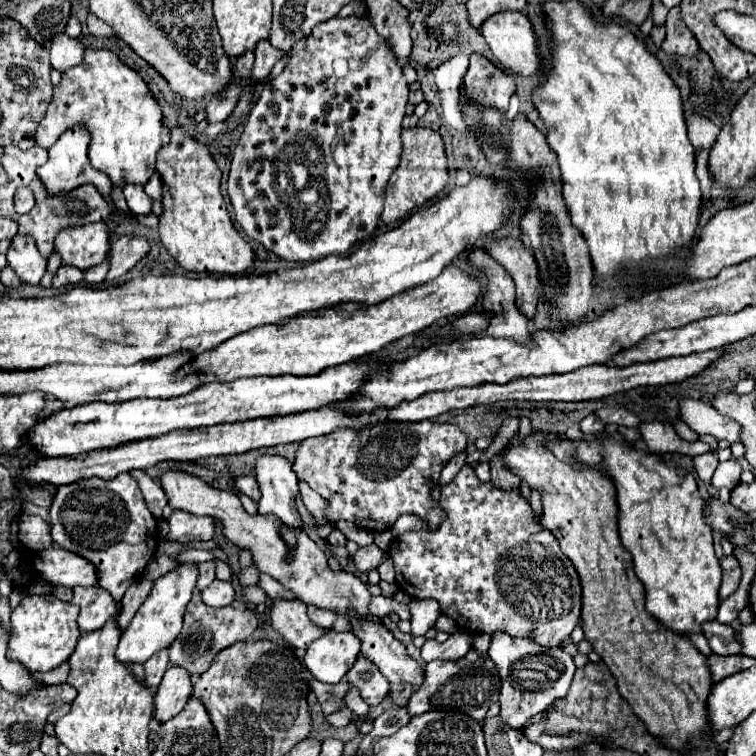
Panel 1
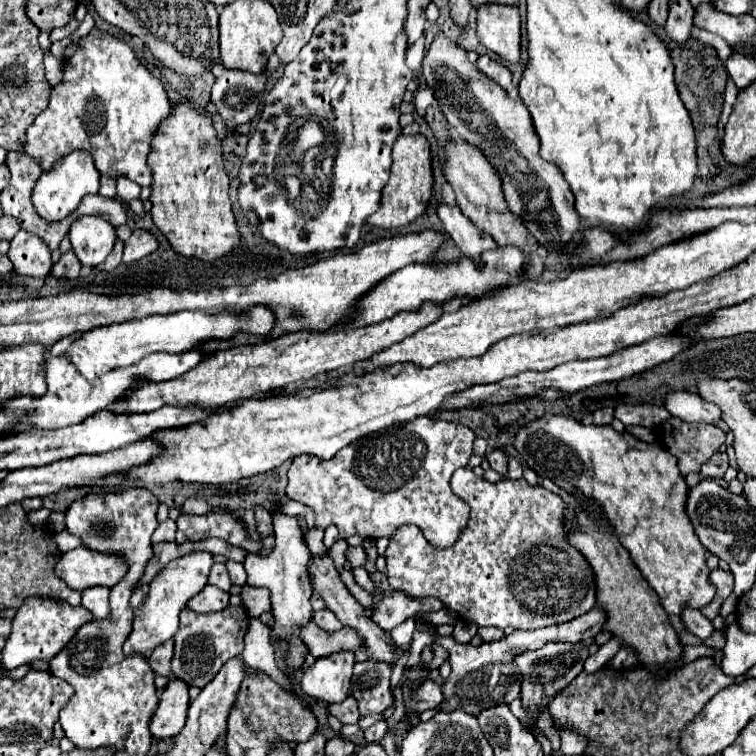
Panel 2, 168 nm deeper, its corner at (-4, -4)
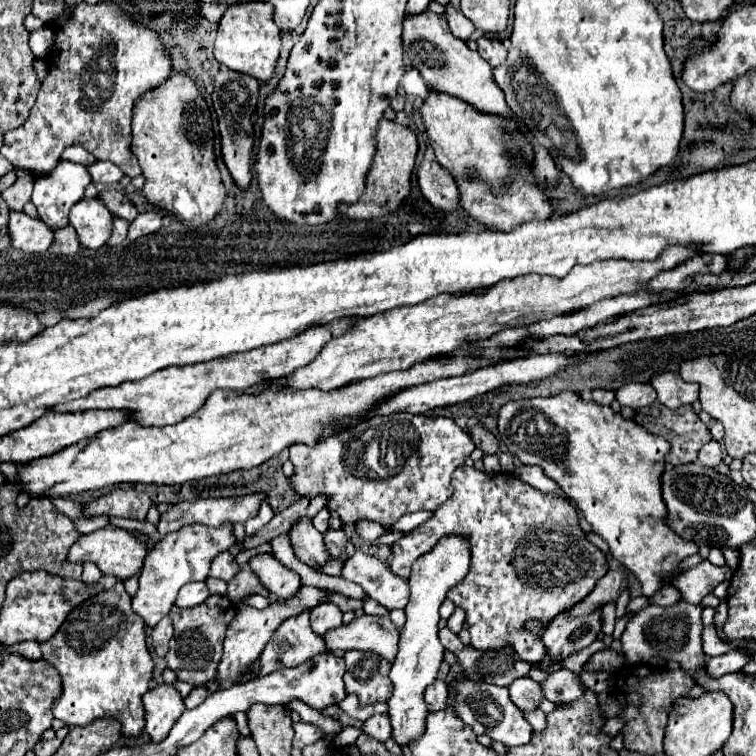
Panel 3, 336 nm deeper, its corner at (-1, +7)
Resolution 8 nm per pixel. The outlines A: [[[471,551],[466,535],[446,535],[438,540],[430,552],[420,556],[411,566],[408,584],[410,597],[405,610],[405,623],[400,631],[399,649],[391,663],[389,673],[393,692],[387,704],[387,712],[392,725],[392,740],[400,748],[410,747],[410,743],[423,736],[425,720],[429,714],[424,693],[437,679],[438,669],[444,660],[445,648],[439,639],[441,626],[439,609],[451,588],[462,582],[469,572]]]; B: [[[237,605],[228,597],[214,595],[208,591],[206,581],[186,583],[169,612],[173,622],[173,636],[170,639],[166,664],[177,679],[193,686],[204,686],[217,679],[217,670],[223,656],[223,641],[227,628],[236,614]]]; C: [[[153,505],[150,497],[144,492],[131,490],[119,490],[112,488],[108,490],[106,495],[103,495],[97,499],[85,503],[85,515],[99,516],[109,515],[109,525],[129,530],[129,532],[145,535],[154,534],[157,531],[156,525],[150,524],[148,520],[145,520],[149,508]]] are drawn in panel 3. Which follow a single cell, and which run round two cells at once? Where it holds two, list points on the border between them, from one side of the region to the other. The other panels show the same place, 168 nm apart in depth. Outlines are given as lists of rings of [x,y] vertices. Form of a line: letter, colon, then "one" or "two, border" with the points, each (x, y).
A: one
B: two, border (211, 595), (191, 607), (174, 605)
C: two, border (110, 516), (127, 517), (144, 519)

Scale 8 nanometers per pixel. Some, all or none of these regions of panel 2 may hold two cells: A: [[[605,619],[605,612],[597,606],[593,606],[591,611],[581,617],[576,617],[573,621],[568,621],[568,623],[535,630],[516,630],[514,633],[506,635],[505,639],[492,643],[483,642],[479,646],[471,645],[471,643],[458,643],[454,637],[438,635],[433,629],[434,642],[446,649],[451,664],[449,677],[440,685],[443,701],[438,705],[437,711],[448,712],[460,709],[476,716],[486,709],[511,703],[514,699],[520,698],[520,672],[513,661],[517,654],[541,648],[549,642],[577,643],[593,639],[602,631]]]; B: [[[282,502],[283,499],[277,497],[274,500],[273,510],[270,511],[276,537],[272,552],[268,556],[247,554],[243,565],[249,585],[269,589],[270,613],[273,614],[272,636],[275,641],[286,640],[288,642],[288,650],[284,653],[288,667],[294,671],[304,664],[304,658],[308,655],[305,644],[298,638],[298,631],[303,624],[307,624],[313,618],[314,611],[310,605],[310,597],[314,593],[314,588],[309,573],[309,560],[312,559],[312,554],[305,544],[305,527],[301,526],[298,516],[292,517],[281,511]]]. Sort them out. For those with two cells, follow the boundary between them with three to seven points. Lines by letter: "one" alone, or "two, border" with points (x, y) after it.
A: one
B: one

